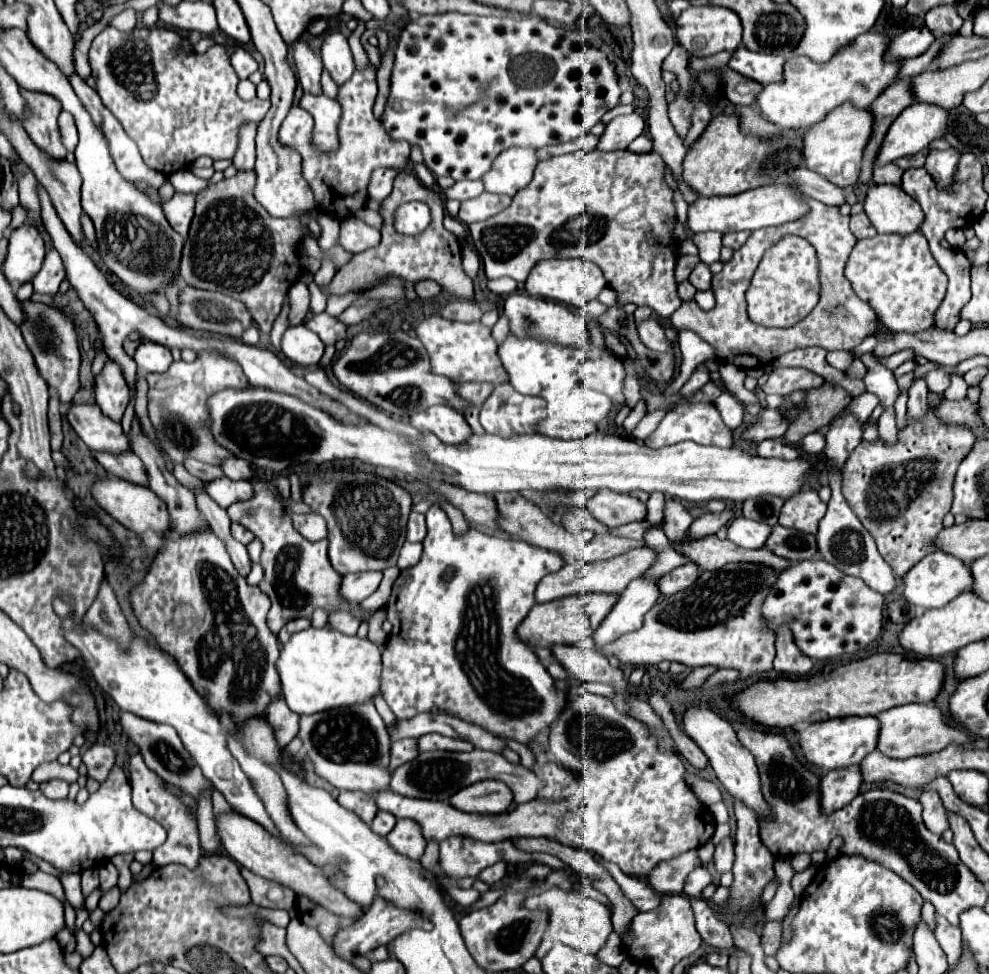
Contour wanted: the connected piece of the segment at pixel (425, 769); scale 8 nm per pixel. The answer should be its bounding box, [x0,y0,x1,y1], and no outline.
[390,749,542,803]

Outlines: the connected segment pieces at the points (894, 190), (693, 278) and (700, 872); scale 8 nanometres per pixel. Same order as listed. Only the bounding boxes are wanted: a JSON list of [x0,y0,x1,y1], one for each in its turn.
[[864,185,924,235],[690,263,710,291],[684,867,712,897]]

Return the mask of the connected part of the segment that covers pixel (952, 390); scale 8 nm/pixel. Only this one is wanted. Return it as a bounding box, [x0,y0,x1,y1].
[944,373,968,400]

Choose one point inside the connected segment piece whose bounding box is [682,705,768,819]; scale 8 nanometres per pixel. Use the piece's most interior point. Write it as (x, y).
(735, 768)

